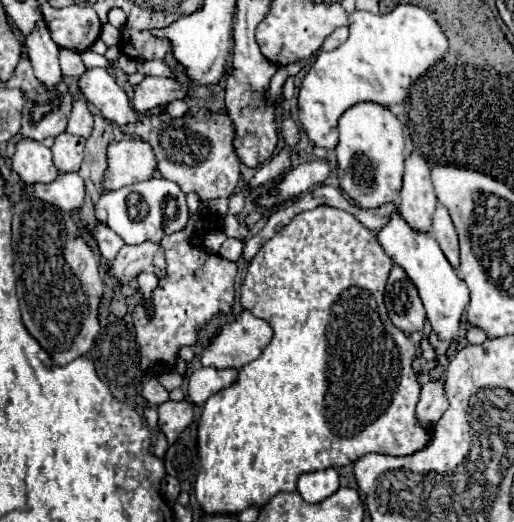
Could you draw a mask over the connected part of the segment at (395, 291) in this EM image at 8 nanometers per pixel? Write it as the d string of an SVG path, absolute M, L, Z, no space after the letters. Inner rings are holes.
M393 264L387 286L385 286L385 306L391 322L405 334L421 332L425 324L425 308L417 294L415 284L409 280L405 270Z

